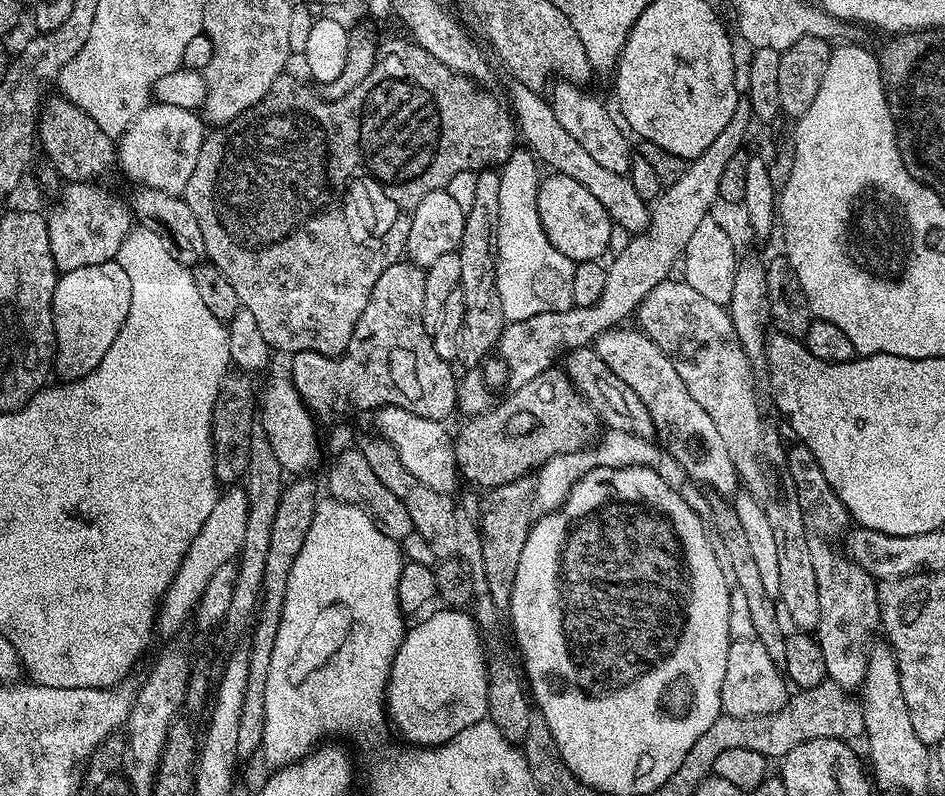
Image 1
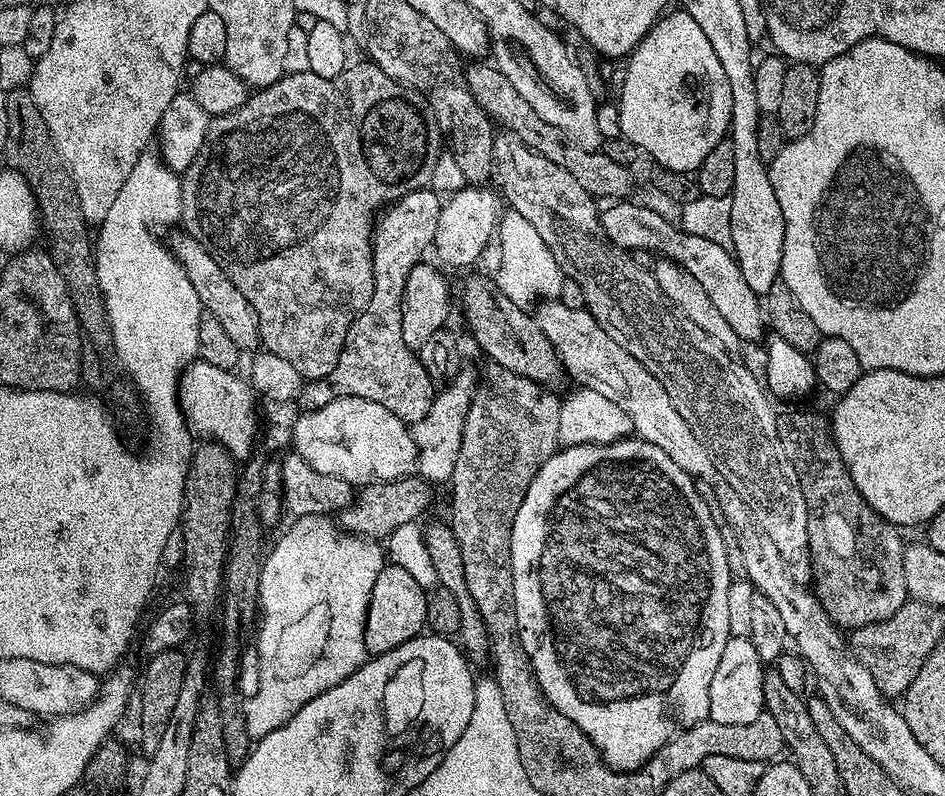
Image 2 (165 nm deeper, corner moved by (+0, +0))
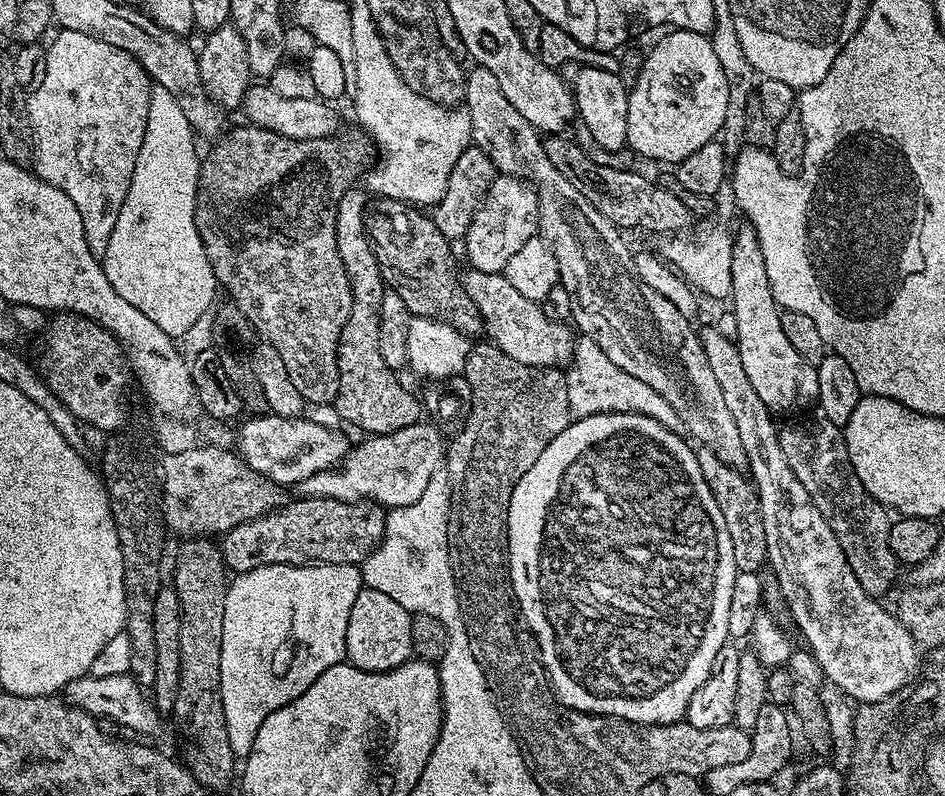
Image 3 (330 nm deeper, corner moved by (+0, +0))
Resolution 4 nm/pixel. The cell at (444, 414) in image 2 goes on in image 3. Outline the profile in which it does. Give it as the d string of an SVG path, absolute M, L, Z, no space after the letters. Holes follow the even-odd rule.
M417 422L381 436L369 435L357 448L355 445L337 467L310 474L310 478L298 485L299 495L351 504L369 500L385 510L418 502L430 478L435 472L441 471L446 460L445 433L435 423L424 423Z

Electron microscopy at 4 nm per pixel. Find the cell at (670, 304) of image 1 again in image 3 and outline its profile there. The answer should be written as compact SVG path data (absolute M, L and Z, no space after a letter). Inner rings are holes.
M479 66L467 69L462 104L472 123L471 143L487 154L499 175L523 180L536 192L540 215L538 232L557 260L559 283L566 294L570 294L571 323L577 329L580 327L580 332L585 337L597 343L615 366L626 370L626 374L634 374L634 378L646 382L646 386L651 386L653 390L658 390L658 394L662 394L662 398L666 398L672 408L675 419L681 420L688 427L687 435L697 445L708 447L726 466L747 469L748 458L742 446L742 438L738 436L738 426L730 409L726 407L722 389L718 386L714 373L710 371L710 362L706 362L697 329L692 329L693 321L684 317L674 303L640 280L633 264L633 249L624 245L624 240L620 237L623 236L621 229L598 214L598 210L594 210L594 206L586 202L586 198L582 198L578 190L574 190L571 182L562 178L558 170L554 170L554 162L546 158L541 133L537 132L533 124L526 122L526 118L522 118L522 114L518 114L514 106L510 106L510 98L502 94L498 78L494 78L490 70Z

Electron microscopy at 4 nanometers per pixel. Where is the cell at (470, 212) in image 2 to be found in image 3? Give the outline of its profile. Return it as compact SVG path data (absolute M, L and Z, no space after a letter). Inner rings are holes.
M497 174L480 209L472 216L468 232L462 237L464 252L477 272L503 273L504 268L537 235L540 215L536 192L525 181Z

